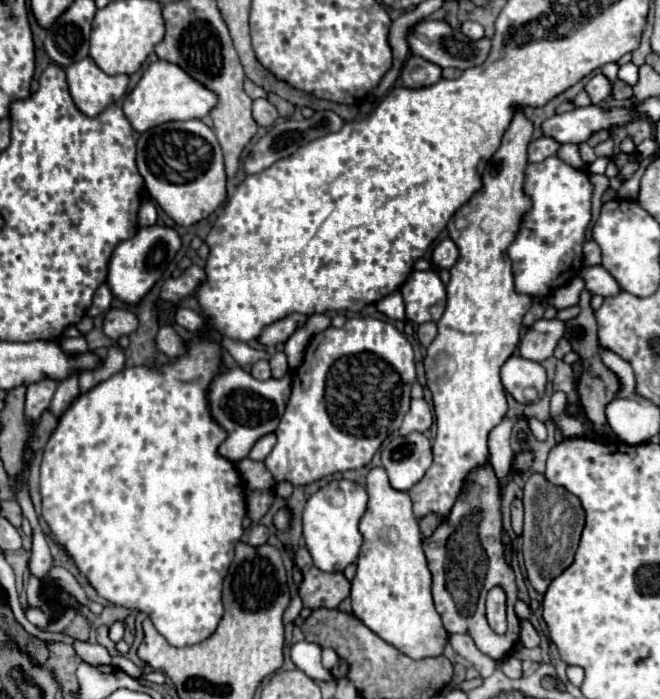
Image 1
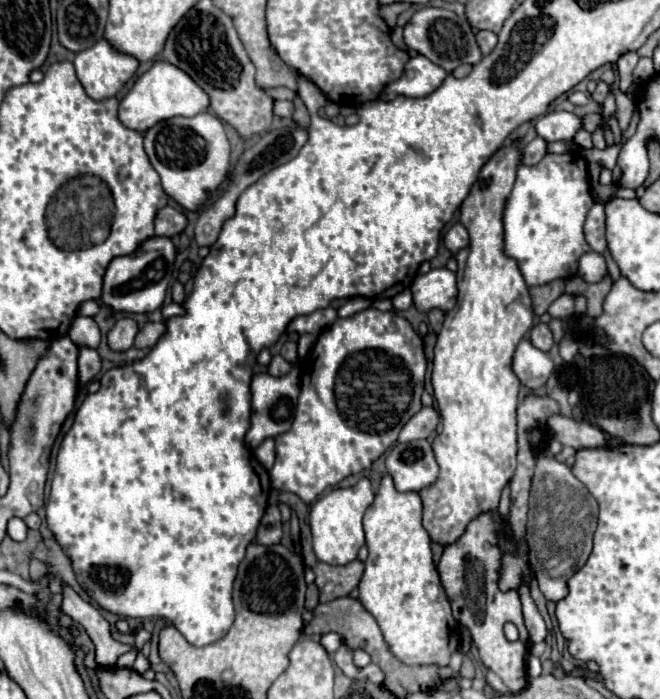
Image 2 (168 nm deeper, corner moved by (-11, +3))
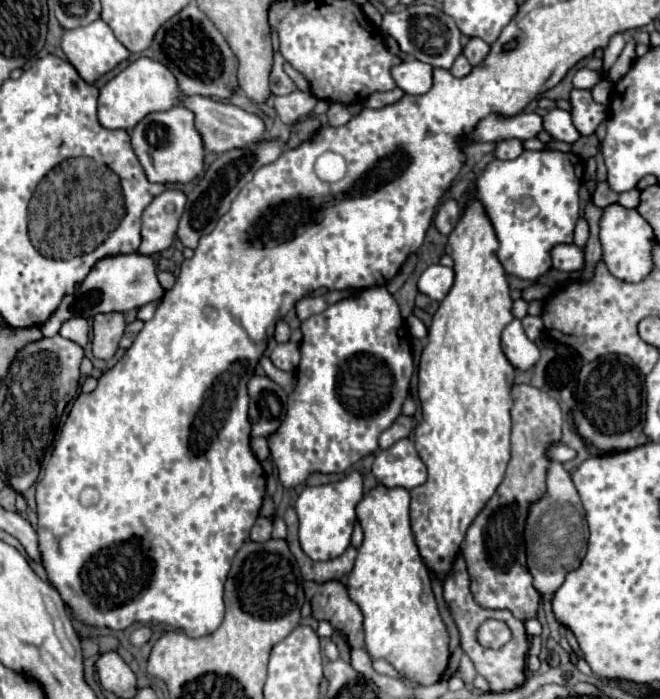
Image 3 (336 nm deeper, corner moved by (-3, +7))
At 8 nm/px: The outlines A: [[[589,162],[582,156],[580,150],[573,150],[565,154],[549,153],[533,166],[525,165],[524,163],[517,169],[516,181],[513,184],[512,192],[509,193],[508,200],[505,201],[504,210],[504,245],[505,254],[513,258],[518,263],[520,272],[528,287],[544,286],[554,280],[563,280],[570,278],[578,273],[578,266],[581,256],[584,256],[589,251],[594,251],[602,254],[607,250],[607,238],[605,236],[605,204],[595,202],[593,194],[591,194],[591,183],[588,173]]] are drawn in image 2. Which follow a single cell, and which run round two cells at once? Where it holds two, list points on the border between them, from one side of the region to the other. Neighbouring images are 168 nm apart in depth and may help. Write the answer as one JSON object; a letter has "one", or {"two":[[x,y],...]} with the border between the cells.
{"A":{"two":[[595,202],[587,211],[583,223],[584,239],[591,250]]}}

